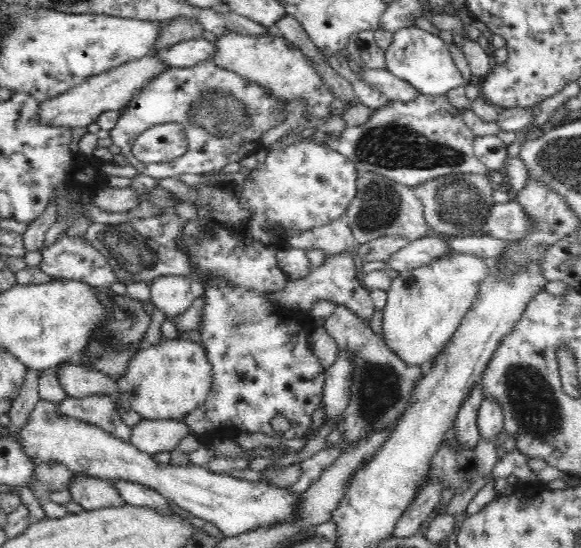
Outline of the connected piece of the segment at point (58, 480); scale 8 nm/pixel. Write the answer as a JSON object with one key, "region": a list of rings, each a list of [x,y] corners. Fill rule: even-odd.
{"region":[[[42,462],[35,466],[33,481],[29,488],[41,502],[52,492],[60,492],[71,483],[74,473],[63,464]],[[37,480],[37,481],[36,481]]]}

